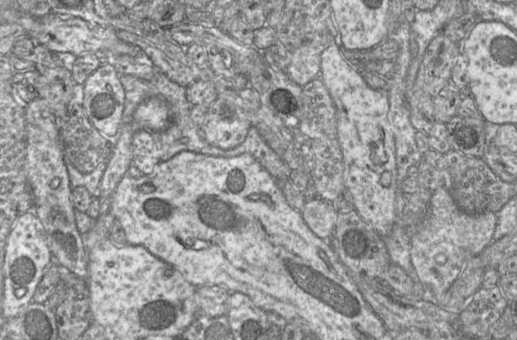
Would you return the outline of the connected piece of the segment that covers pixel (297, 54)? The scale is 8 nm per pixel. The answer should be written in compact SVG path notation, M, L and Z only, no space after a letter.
M303 44L289 53L290 62L285 71L294 82L304 86L319 77L321 51L312 45Z

